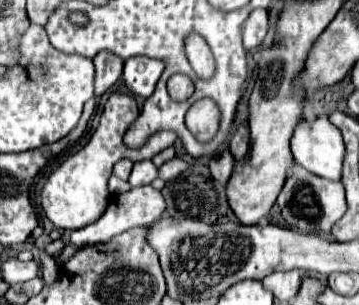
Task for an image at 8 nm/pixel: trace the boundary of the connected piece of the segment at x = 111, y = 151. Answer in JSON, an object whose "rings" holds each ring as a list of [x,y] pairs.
{"rings":[[[113,92],[109,100],[103,106],[101,122],[91,136],[91,140],[73,156],[69,156],[47,180],[43,186],[41,202],[47,218],[55,224],[55,228],[61,230],[79,230],[85,228],[87,224],[93,224],[107,208],[109,204],[109,192],[107,192],[107,180],[111,176],[113,164],[121,158],[129,158],[133,162],[153,158],[167,146],[175,144],[177,134],[175,132],[157,132],[155,136],[149,138],[149,142],[141,148],[129,148],[123,144],[123,134],[125,130],[135,122],[137,118],[137,102],[129,94],[119,94]]]}

